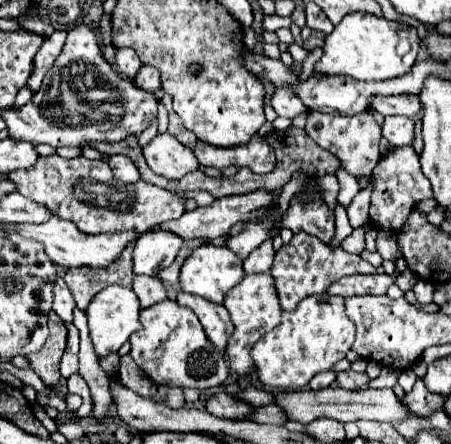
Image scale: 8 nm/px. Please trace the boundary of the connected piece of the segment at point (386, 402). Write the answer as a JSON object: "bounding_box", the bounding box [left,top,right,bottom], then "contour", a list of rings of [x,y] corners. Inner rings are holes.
{"bounding_box":[276,388,414,424],"contour":[[[326,388],[320,392],[312,390],[300,390],[300,392],[288,392],[288,394],[278,394],[276,404],[290,416],[290,420],[296,422],[314,422],[314,418],[334,418],[338,422],[352,422],[352,420],[378,420],[378,422],[390,422],[398,424],[402,420],[414,418],[408,414],[408,410],[400,404],[392,388],[382,388],[382,390],[344,390],[344,388]]]}

